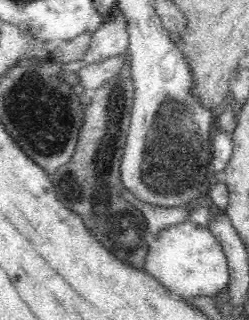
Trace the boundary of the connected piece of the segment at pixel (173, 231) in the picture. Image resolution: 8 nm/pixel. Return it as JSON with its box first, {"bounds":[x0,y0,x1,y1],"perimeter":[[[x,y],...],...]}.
{"bounds":[144,222,229,301],"perimeter":[[[183,222],[157,234],[154,238],[148,233],[145,243],[149,251],[144,269],[152,274],[162,285],[180,298],[188,301],[196,295],[213,297],[219,290],[225,290],[229,282],[228,262],[217,237],[208,228],[191,222]]]}

